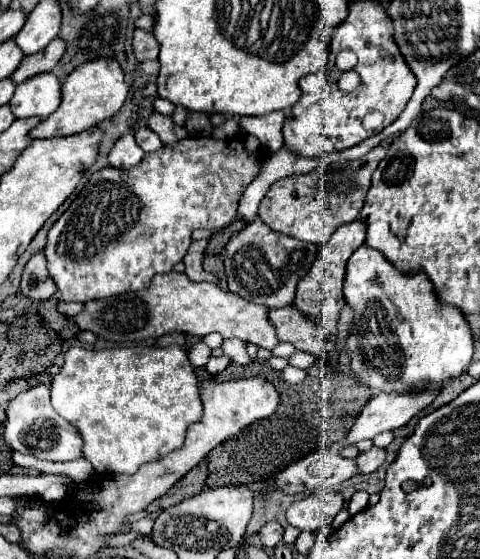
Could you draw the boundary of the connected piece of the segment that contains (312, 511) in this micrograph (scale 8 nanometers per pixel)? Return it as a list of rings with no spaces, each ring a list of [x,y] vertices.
[[[318,491],[300,501],[294,501],[286,511],[286,519],[300,531],[316,531],[324,525],[330,525],[342,505],[344,499],[340,493]]]

